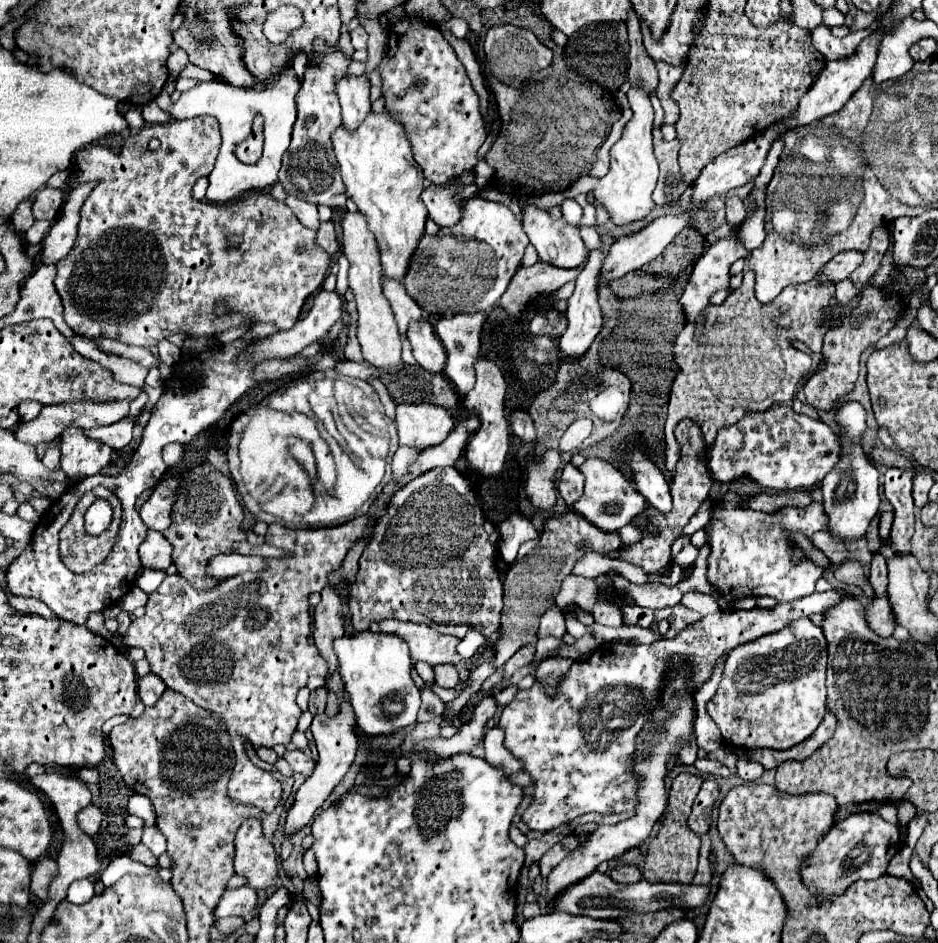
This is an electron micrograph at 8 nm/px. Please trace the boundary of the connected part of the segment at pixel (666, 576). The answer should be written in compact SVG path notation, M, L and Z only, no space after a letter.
M675 562L673 564L669 564L669 568L665 568L663 570L663 574L659 574L659 576L655 576L655 574L645 574L645 578L647 578L647 582L661 582L661 584L665 584L665 586L677 586L683 578L685 578L685 570L683 568L679 568Z

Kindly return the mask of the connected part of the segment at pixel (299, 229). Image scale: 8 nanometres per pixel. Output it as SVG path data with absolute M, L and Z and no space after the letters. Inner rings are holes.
M195 116L193 120L179 120L179 122L167 122L167 124L151 124L141 128L139 134L131 136L129 140L125 140L121 152L111 152L107 146L89 146L83 148L77 156L75 156L75 176L73 182L69 184L67 192L71 192L73 188L77 188L83 182L93 182L99 180L99 186L89 194L89 198L83 202L81 206L81 222L79 222L79 234L77 234L77 242L73 246L73 250L69 252L67 258L63 258L61 262L57 262L57 276L55 276L55 288L57 294L61 296L61 304L63 304L63 318L69 324L69 328L73 328L73 332L85 336L85 338L113 338L119 340L123 344L131 344L131 346L145 346L145 348L153 348L157 346L159 340L169 338L171 334L187 334L187 336L213 336L217 332L235 328L243 322L255 324L255 322L275 322L281 326L281 330L289 330L293 328L293 324L297 322L301 308L307 300L307 296L311 296L315 290L319 290L327 268L329 268L329 254L325 250L321 250L315 244L315 232L305 228L293 214L293 210L285 204L275 200L271 194L261 194L261 196L247 196L241 204L229 204L229 208L213 208L213 204L205 204L199 200L193 200L191 196L191 188L197 182L197 178L201 176L209 176L209 172L215 166L215 158L217 152L221 148L221 132L219 132L219 122L213 116ZM151 140L159 140L159 148L157 150L149 150L149 142ZM229 234L241 234L243 242L237 250L229 250L225 244L225 238ZM217 300L225 300L229 306L233 306L235 314L227 314L223 318L217 318L213 314L213 306Z

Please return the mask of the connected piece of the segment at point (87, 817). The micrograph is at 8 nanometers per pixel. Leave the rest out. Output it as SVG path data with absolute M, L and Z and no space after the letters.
M89 804L87 808L83 808L83 810L77 814L79 828L81 828L83 832L87 832L89 836L93 836L93 834L99 830L99 826L101 826L101 818L103 818L101 810L99 810L97 806L93 806L93 804Z

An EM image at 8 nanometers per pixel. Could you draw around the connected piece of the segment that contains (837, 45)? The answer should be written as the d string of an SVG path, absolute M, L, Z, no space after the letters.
M875 18L875 22L869 28L851 32L843 38L835 38L831 34L831 30L825 28L825 26L817 26L811 32L811 36L813 36L813 46L825 56L827 62L831 62L831 60L841 60L841 58L853 56L855 50L857 50L857 46L861 44L861 40L867 38L867 36L871 36L879 28L881 28L881 18Z

